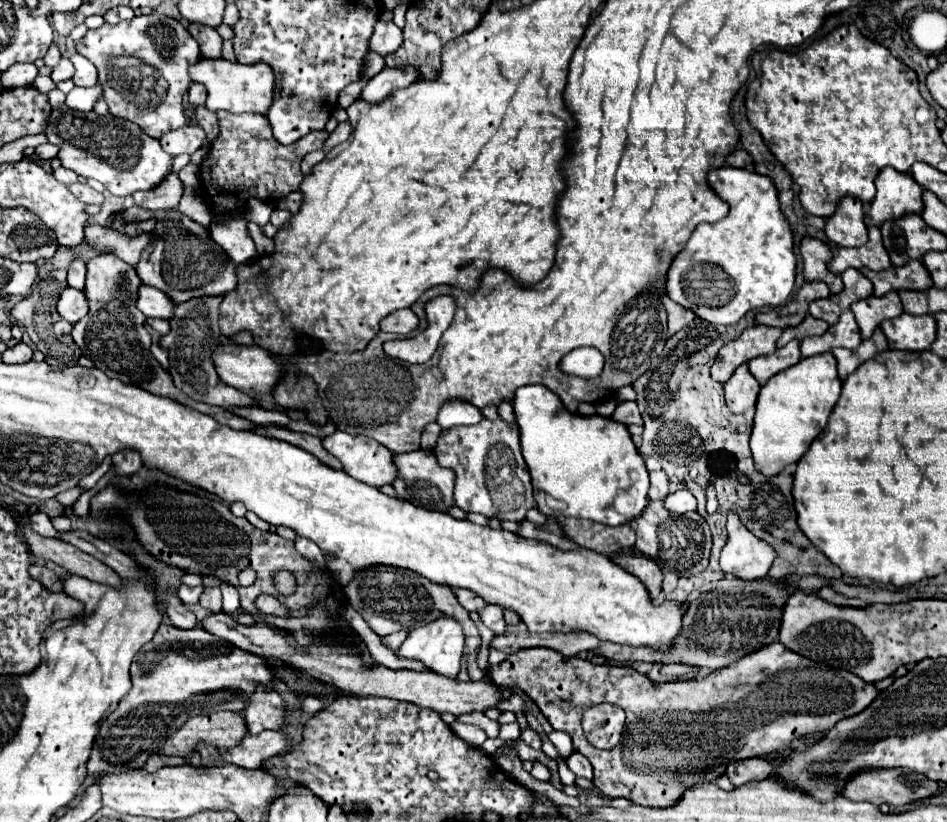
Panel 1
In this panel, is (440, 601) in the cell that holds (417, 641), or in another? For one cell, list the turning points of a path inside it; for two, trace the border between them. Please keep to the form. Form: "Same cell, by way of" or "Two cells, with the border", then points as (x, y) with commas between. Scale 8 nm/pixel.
Two cells, with the border (408, 633), (423, 627), (426, 623), (433, 620), (453, 619), (456, 623), (461, 624), (465, 635), (464, 654)

